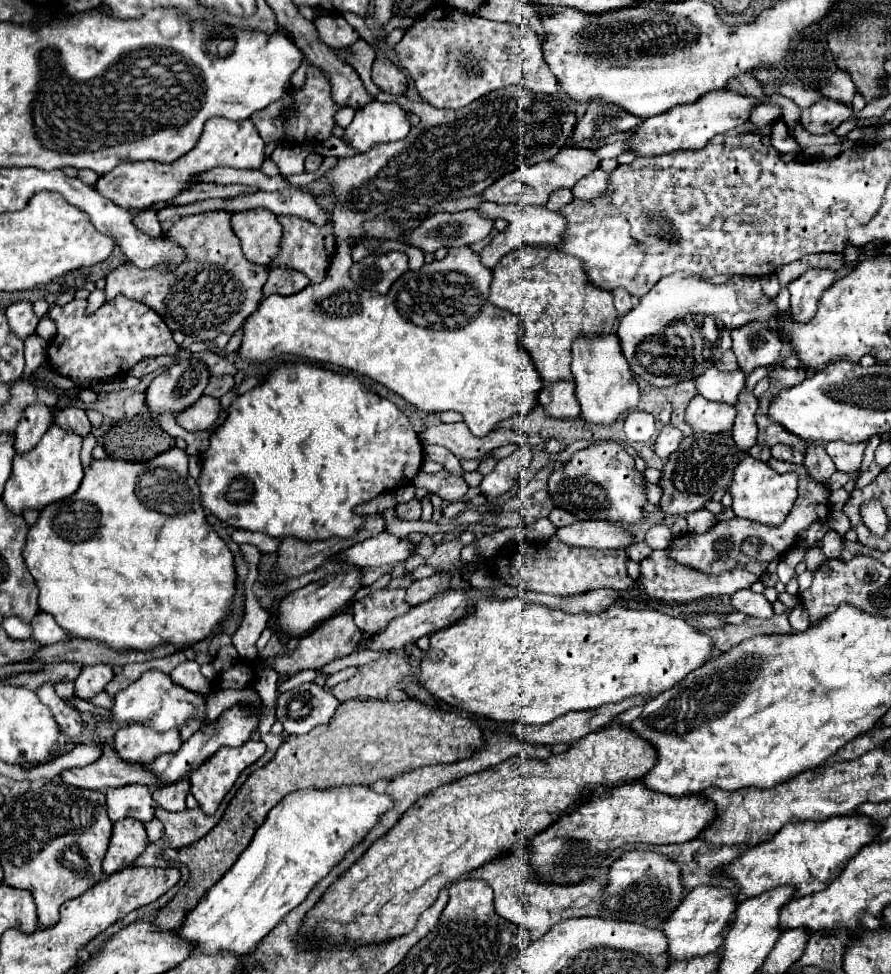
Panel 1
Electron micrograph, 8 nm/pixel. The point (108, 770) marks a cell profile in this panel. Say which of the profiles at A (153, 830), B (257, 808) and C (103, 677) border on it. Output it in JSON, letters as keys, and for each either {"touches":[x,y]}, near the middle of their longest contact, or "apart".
{"A":"apart","B":"apart","C":"apart"}

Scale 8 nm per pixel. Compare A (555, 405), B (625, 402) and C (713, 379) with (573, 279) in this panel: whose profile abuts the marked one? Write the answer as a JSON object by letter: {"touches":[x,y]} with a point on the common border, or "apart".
{"A":{"touches":[557,382]},"B":{"touches":[573,344]},"C":"apart"}

